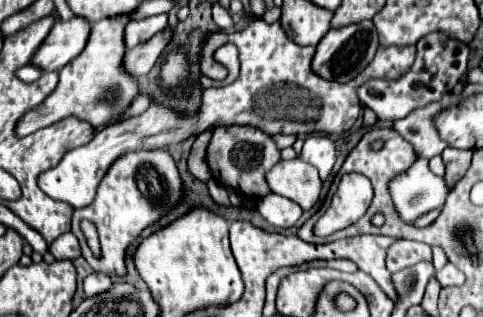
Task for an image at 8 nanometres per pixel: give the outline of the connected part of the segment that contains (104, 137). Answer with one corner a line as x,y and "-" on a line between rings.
255,19
249,27
239,33
209,33
201,43
199,51
199,72
210,72
213,66
221,66
213,59
213,53
225,43
235,43
241,47
240,74
231,85
221,89
203,89
201,93
201,107
197,113
179,113
173,107
151,103
149,109
137,117
129,117
121,123
111,125
109,129
101,129
89,145
77,147
69,151
63,161
47,169
39,175
37,183
43,193
51,199
65,201
75,209
89,205
95,199
95,191
99,181
105,177
107,169
123,155
139,149
167,149
173,143
187,141
197,133
211,131
215,127
227,125
251,125
261,129
267,135
311,135
311,133
325,133
325,135
343,135
347,133
359,113
361,101
357,95
359,85
367,79
383,77
385,81
395,81
401,73
411,69
411,61
415,59
415,45
403,47
379,47
371,65
353,81
337,83
337,81
323,81
311,69
311,57
315,55
315,47
301,47
283,33
281,21
267,23
263,19

